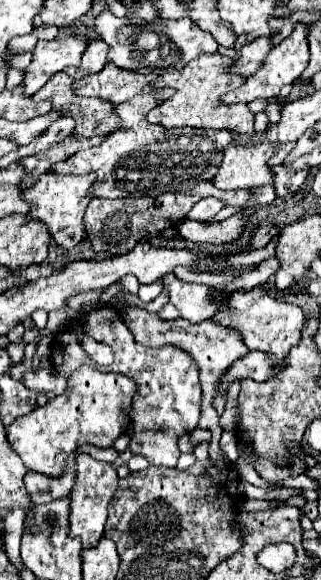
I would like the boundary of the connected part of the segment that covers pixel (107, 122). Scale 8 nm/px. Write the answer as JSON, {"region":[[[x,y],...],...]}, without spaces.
{"region":[[[58,71],[50,77],[50,81],[38,89],[32,99],[34,101],[42,101],[42,99],[50,99],[52,107],[56,111],[64,111],[64,115],[76,119],[76,137],[94,137],[94,135],[108,135],[112,131],[116,131],[116,127],[120,125],[120,115],[116,115],[116,105],[104,99],[88,99],[88,97],[80,97],[72,91],[74,79],[70,75],[66,75],[64,71]]]}

